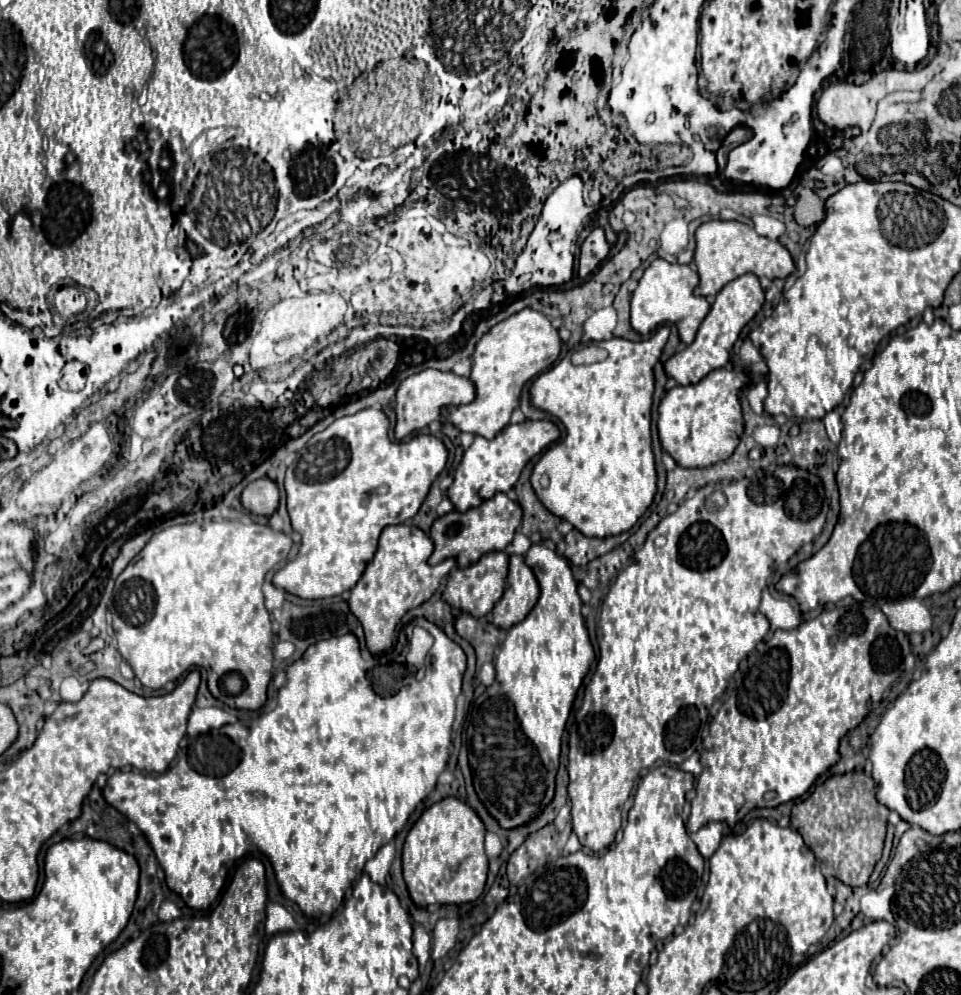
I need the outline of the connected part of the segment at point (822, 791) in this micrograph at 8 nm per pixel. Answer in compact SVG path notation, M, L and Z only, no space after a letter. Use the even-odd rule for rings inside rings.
M850 773L842 777L830 777L818 785L806 801L796 803L790 825L802 833L816 859L832 869L836 879L850 887L864 887L874 871L874 865L882 857L886 819L888 809L876 801L872 777L864 773Z

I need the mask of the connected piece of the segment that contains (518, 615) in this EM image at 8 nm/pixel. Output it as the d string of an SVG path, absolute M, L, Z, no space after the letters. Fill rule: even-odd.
M510 555L508 583L502 599L492 609L492 623L498 629L510 629L520 623L538 603L540 585L534 571L524 563L522 555Z

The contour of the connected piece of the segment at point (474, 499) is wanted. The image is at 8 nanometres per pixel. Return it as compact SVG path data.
M526 421L520 425L504 427L494 439L476 437L474 443L464 451L464 457L454 473L454 483L448 489L448 499L454 503L456 511L468 511L478 507L482 501L494 497L494 493L510 491L526 463L542 453L552 441L560 437L558 427L552 421Z

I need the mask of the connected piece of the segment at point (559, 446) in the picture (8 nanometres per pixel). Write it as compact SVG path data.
M660 327L652 333L650 339L638 343L618 337L610 341L600 341L598 345L604 347L608 353L596 345L586 345L572 355L572 361L576 363L576 355L580 355L580 359L586 359L586 363L594 365L574 365L570 359L562 359L532 383L530 389L532 405L558 417L566 427L566 437L544 451L544 455L540 457L532 471L531 485L538 499L546 505L546 509L552 515L572 523L586 537L604 539L632 529L654 501L656 467L650 439L650 421L652 421L650 411L654 393L654 365L662 355L668 335L670 329Z

